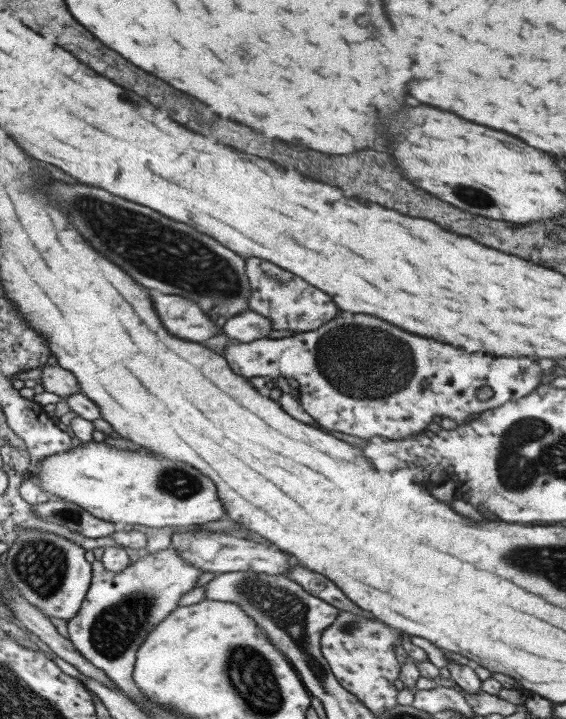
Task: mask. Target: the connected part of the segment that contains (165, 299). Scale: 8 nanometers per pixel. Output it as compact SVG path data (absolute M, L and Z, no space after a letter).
M149 290L149 298L163 328L169 334L175 334L175 338L203 344L215 338L215 334L221 334L221 330L215 328L215 322L211 322L207 316L201 314L195 302L183 296L159 294L155 290Z

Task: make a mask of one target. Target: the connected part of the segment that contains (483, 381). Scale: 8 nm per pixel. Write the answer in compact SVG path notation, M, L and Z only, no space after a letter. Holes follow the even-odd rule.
M339 312L331 322L319 326L317 330L293 334L285 338L261 338L255 342L239 344L229 342L225 352L221 354L229 368L251 380L255 376L275 380L279 376L293 378L297 382L299 392L299 404L303 410L319 424L321 430L335 430L335 434L349 434L359 438L369 436L383 436L389 440L401 440L407 436L415 436L417 432L423 432L427 424L435 418L451 418L457 422L457 426L465 424L465 418L471 414L481 414L485 410L493 410L497 406L503 406L505 402L515 402L529 392L533 392L541 378L541 370L535 362L529 362L525 368L515 366L519 360L515 356L503 356L493 358L487 354L467 352L457 346L447 346L433 342L423 336L405 334L403 330L373 318L365 314L351 314L351 312ZM487 386L491 390L489 400L477 400L475 392L479 388Z

